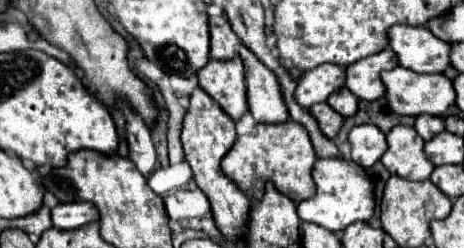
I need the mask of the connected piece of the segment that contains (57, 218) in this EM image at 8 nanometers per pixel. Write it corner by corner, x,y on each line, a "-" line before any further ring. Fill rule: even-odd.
68,202
52,208
52,226
58,230
74,230
98,220
98,210
92,202

